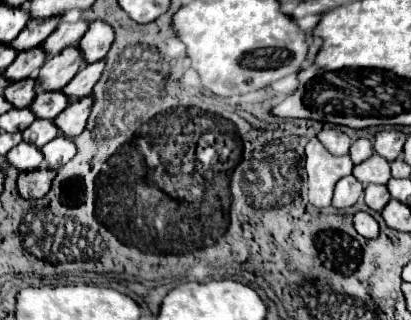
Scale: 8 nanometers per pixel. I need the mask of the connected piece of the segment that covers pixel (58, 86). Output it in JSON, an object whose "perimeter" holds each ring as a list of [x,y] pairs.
{"perimeter":[[[70,46],[62,54],[48,58],[36,76],[38,90],[42,90],[42,92],[62,90],[74,78],[74,74],[80,70],[82,64],[84,64],[84,60],[76,46]]]}

